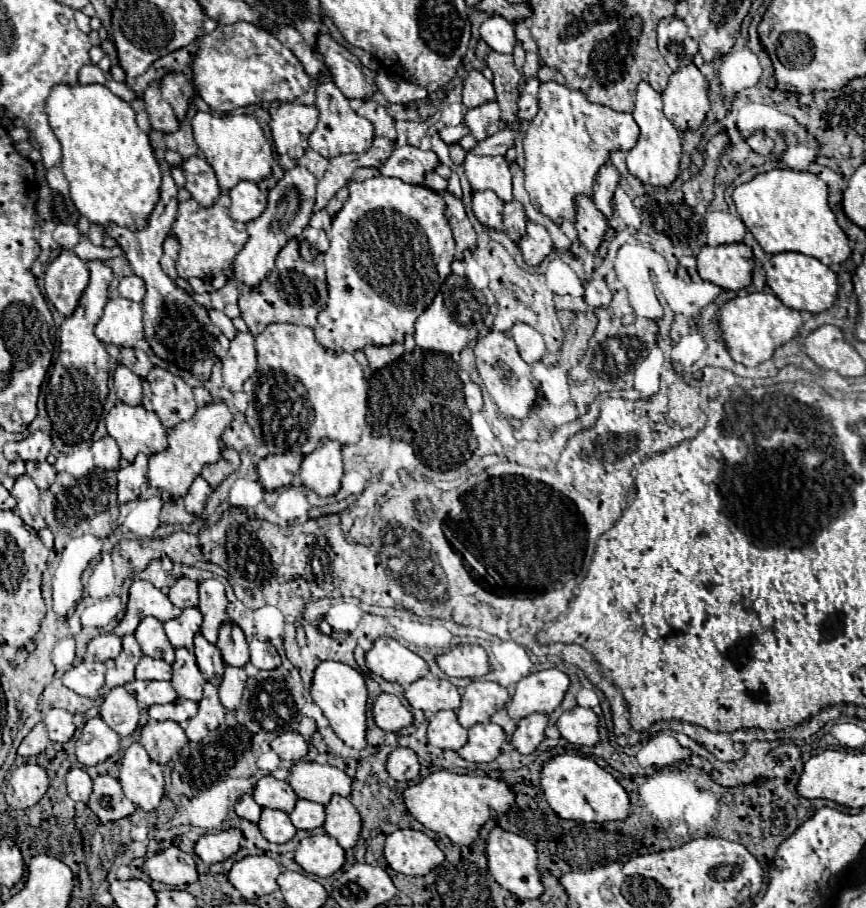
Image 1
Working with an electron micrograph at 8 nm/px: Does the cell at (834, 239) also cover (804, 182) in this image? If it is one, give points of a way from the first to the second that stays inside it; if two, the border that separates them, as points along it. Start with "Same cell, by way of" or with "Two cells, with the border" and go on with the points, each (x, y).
Same cell, by way of (819, 211)

